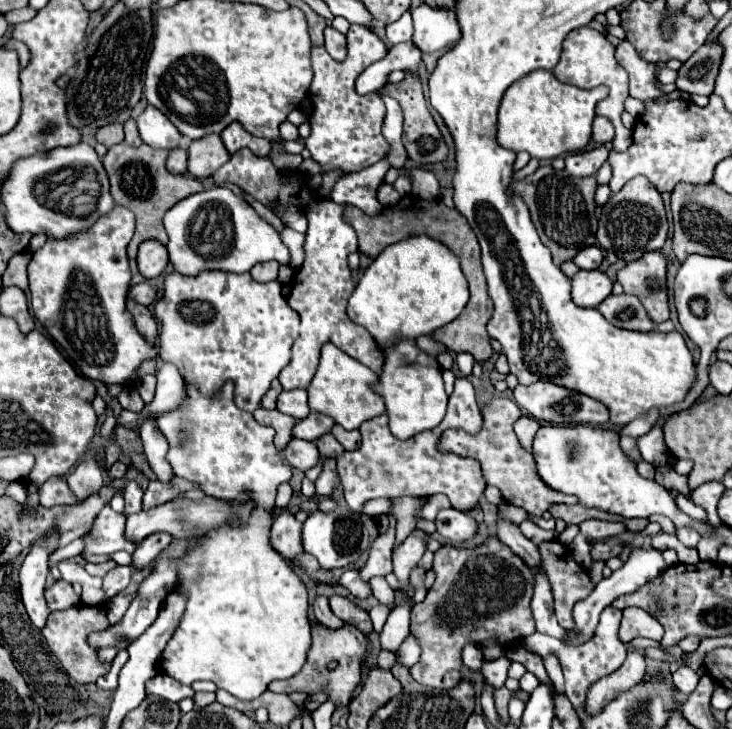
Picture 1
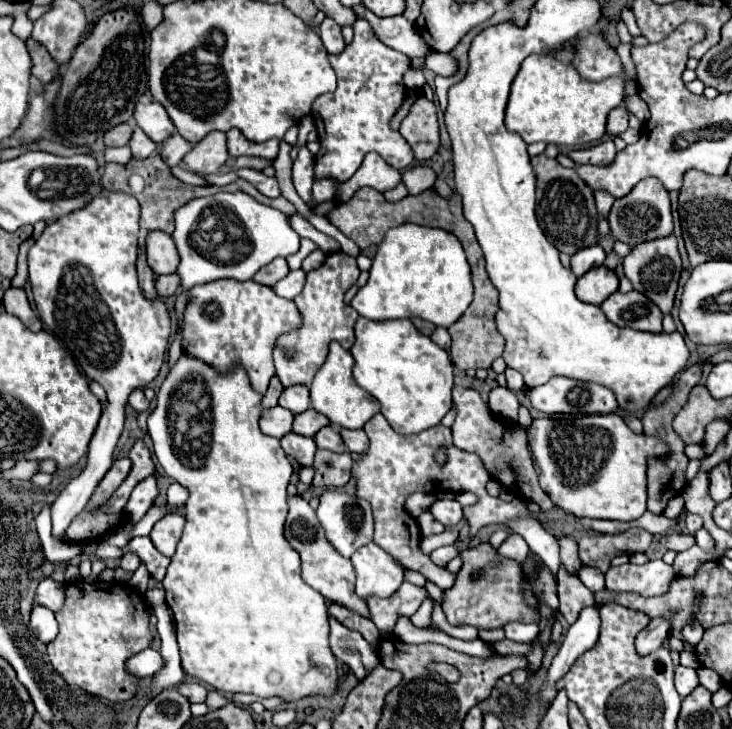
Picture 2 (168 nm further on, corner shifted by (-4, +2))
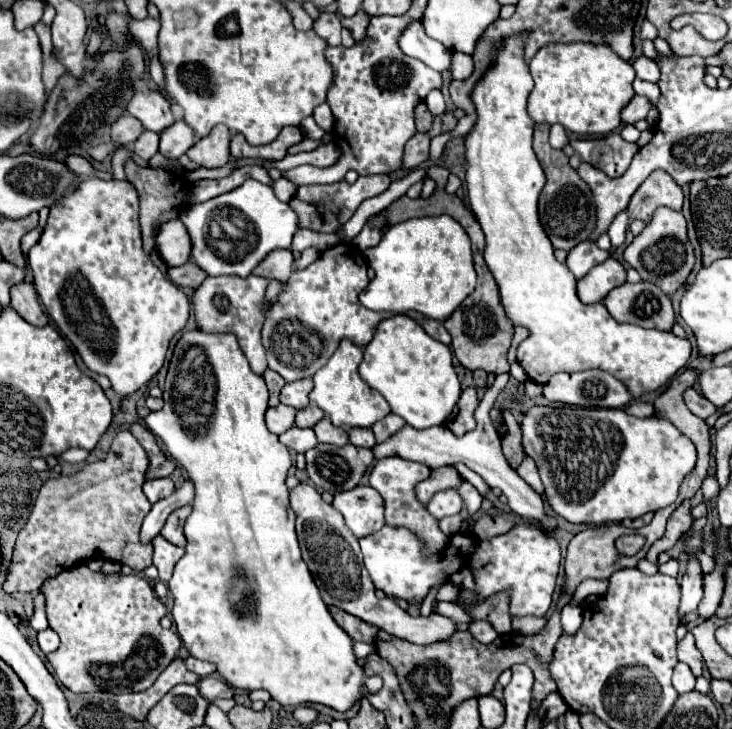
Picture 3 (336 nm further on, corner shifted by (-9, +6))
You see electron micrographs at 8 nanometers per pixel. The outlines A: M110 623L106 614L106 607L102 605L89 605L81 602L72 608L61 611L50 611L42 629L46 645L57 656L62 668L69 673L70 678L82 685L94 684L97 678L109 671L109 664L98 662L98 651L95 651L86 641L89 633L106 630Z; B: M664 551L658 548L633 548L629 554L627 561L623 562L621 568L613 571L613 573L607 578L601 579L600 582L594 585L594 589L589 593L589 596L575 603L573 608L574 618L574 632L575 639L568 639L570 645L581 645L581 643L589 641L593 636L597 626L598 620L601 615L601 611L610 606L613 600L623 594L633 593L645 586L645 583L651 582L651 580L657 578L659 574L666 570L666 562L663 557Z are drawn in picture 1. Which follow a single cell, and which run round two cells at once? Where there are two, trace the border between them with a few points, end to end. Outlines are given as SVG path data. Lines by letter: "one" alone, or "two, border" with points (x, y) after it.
A: one
B: one

